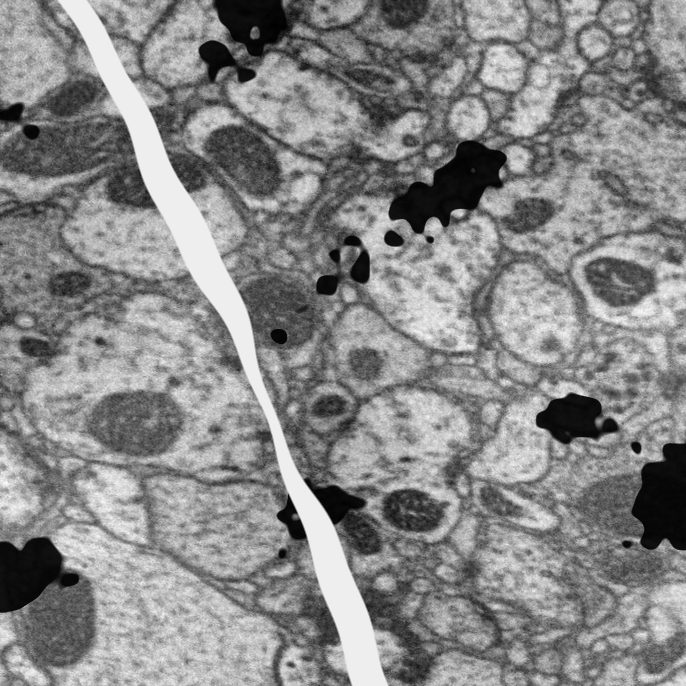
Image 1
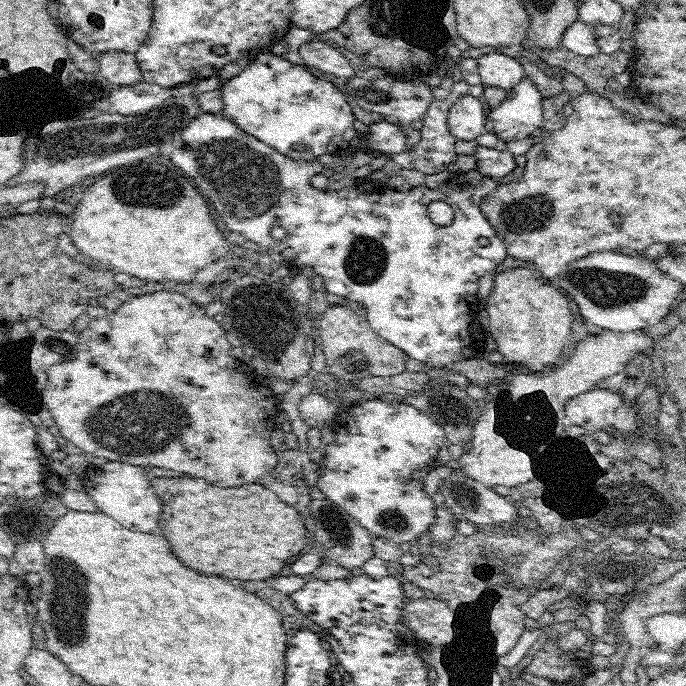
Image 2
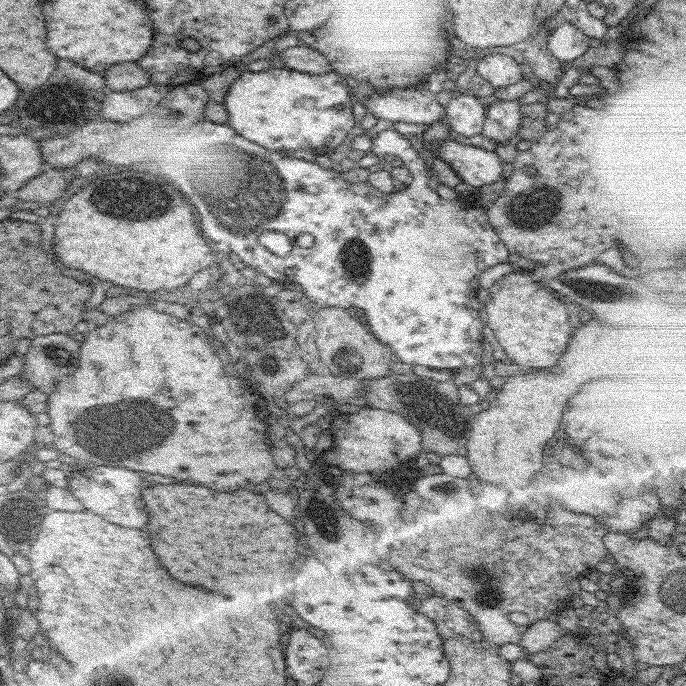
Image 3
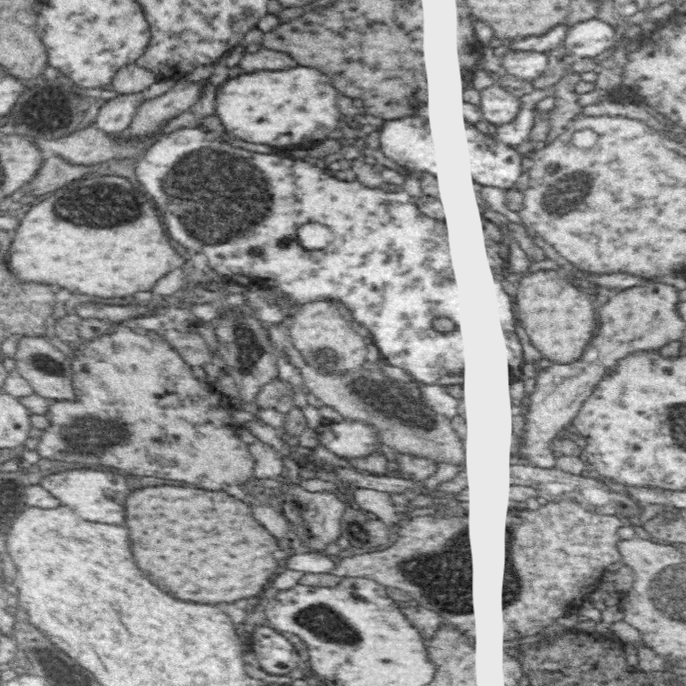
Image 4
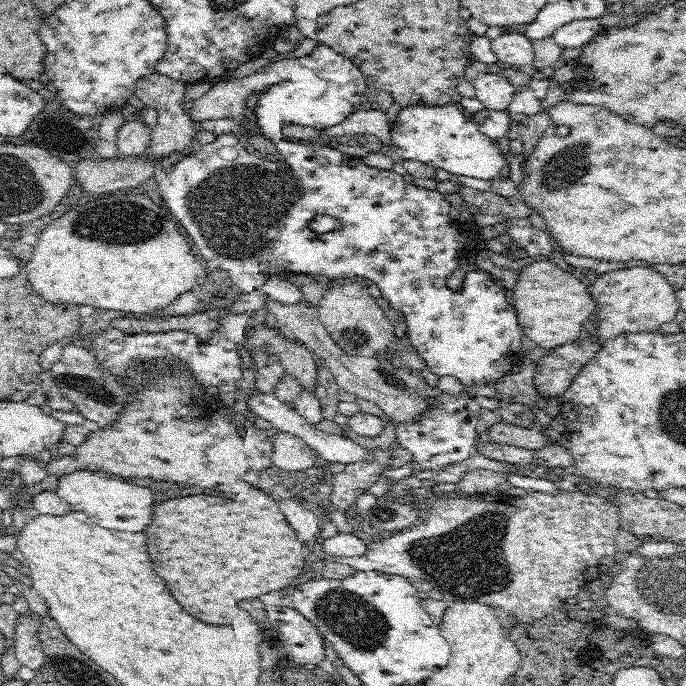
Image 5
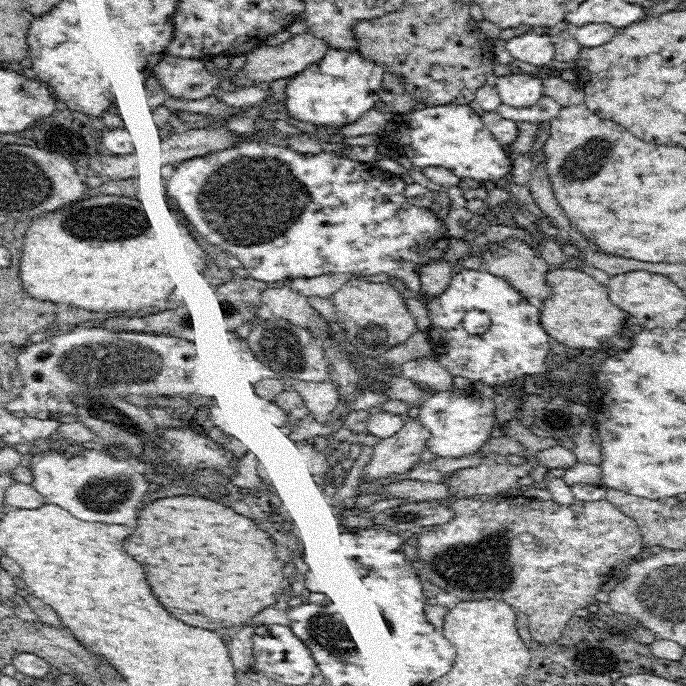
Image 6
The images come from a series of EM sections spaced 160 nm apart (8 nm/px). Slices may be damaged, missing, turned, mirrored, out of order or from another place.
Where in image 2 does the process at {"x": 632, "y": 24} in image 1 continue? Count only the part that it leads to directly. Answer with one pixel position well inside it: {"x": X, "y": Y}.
{"x": 596, "y": 11}

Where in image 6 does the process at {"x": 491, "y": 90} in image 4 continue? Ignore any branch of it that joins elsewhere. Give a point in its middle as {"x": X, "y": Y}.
{"x": 519, "y": 90}

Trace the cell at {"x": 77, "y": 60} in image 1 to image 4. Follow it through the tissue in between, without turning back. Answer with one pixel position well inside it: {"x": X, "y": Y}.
{"x": 131, "y": 79}

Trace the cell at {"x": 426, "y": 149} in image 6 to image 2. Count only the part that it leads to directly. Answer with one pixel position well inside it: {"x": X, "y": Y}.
{"x": 491, "y": 164}

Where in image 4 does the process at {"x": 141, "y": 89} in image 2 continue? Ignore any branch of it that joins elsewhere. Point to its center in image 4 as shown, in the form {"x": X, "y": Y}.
{"x": 116, "y": 114}

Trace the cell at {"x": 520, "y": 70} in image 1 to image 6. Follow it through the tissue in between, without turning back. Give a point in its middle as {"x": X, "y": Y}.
{"x": 538, "y": 49}

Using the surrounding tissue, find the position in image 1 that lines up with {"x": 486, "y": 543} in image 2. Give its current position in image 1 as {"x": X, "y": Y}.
{"x": 499, "y": 537}

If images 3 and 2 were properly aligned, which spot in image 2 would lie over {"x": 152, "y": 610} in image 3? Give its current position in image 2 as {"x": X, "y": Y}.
{"x": 158, "y": 606}

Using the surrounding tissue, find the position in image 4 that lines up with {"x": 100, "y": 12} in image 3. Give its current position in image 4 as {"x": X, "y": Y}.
{"x": 95, "y": 11}

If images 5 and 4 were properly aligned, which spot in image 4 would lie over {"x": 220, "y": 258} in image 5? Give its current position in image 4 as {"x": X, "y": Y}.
{"x": 189, "y": 249}

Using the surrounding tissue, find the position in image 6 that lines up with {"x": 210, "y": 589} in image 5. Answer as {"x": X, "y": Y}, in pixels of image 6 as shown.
{"x": 198, "y": 584}

